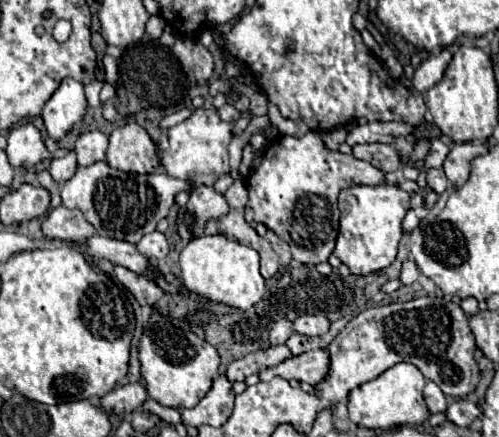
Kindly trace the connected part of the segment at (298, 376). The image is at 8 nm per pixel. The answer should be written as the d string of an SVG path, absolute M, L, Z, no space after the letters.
M311 350L301 356L287 358L275 368L267 368L259 374L261 380L271 380L273 376L281 376L285 380L297 380L305 384L321 384L329 376L329 352L327 350Z

